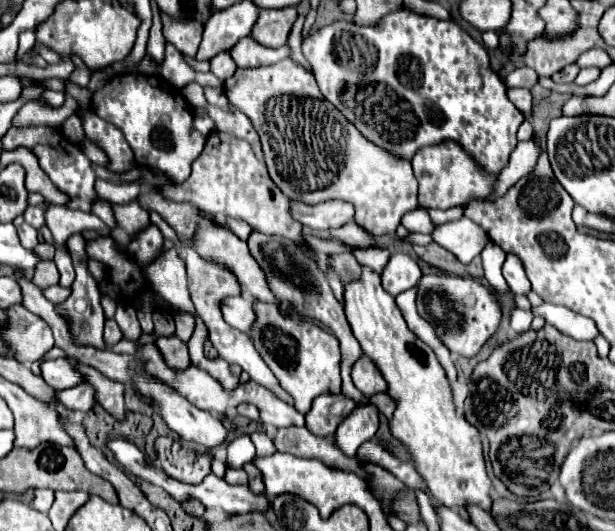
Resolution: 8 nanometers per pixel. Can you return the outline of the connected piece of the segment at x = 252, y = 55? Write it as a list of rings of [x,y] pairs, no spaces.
[[[246,37],[234,49],[230,49],[230,55],[232,55],[232,59],[236,61],[238,67],[274,65],[274,63],[288,57],[288,47],[284,45],[280,49],[270,49],[270,47],[264,47],[264,45],[256,43],[256,39]]]

